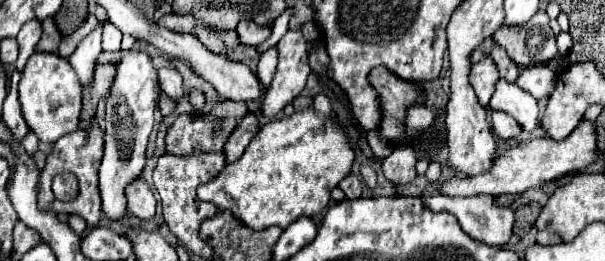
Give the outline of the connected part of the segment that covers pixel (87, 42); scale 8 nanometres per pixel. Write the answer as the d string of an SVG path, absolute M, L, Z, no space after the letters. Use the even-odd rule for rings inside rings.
M100 21L98 27L78 45L78 49L68 57L70 65L74 67L78 79L82 83L90 83L92 79L92 73L94 73L94 65L96 65L96 59L98 55L102 53L102 27L104 27L106 21Z

